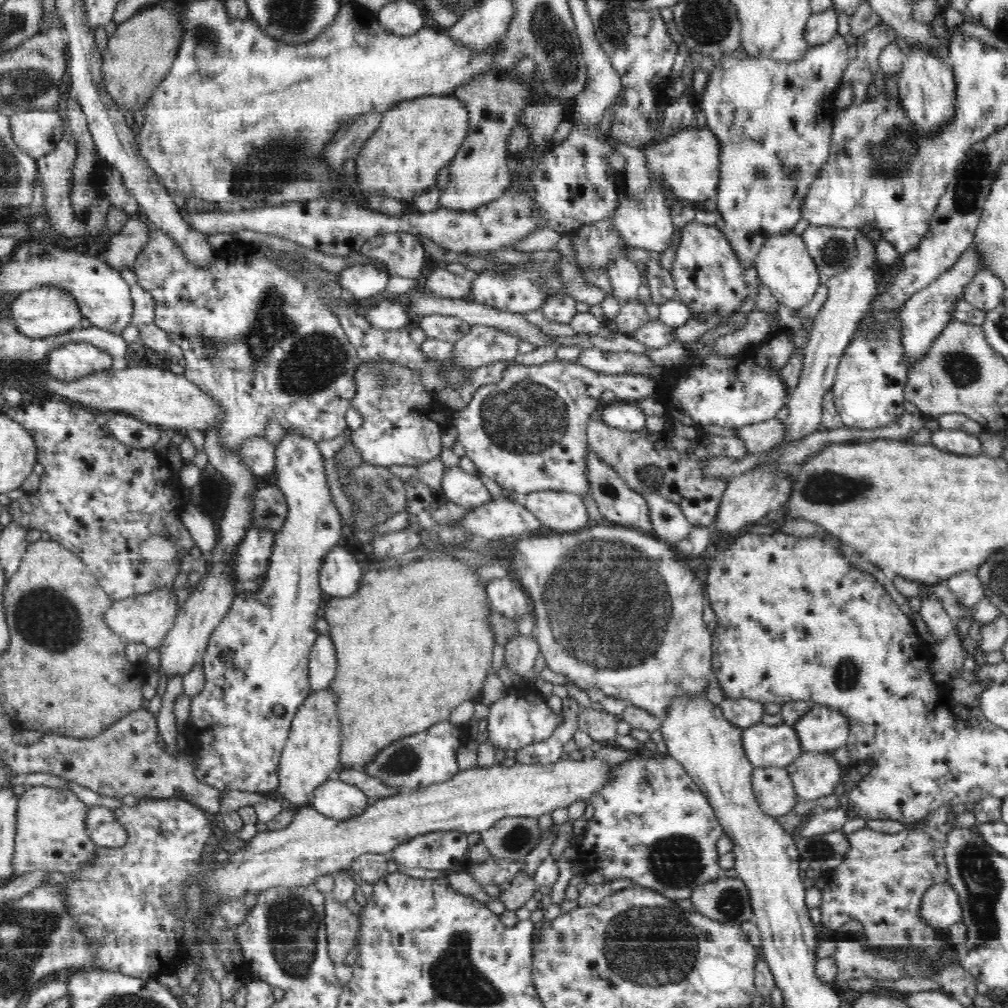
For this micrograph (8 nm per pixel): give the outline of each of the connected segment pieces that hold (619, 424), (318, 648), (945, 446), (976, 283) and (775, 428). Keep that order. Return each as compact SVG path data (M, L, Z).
M634 402L624 404L608 404L602 410L602 420L610 427L623 431L637 431L646 429L645 414Z
M319 634L309 654L310 692L330 687L337 674L337 655L329 634Z
M958 429L936 430L931 434L931 444L941 451L957 455L973 457L983 453L977 435L968 434Z
M989 270L978 272L970 286L966 286L964 299L972 306L983 311L994 310L1004 298L1002 279L992 274Z
M773 418L754 425L744 425L735 428L738 437L746 443L746 453L770 451L778 446L786 436L784 422Z

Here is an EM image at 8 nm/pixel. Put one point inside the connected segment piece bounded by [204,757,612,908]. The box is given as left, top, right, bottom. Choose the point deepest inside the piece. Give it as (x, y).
(475, 799)

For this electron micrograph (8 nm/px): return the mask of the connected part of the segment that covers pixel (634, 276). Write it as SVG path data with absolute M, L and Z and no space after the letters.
M621 256L607 267L606 271L614 298L620 301L637 300L638 288L641 284L638 265Z

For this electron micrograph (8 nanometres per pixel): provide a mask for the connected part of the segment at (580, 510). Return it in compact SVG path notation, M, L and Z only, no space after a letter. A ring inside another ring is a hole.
M538 491L522 497L525 507L553 532L574 532L590 525L582 497L566 491Z

